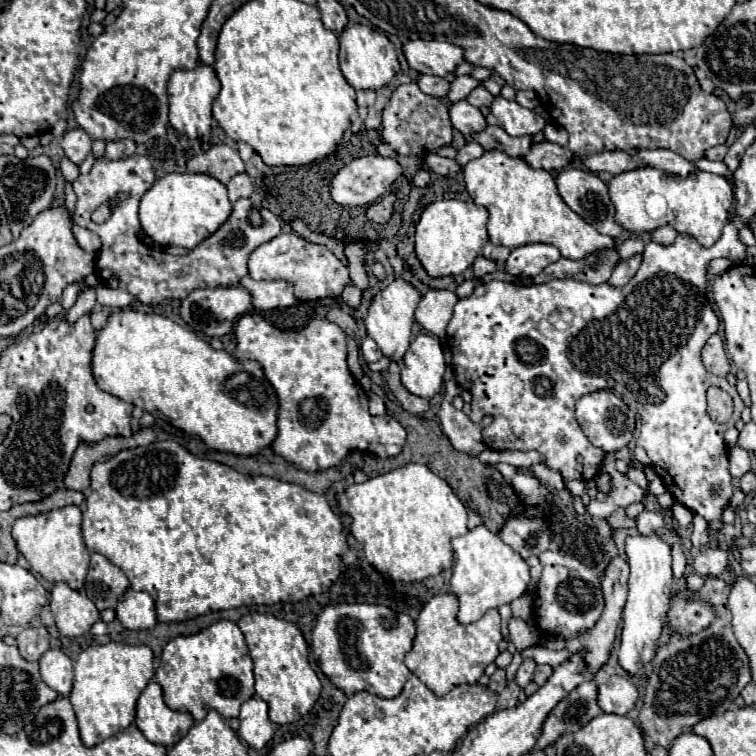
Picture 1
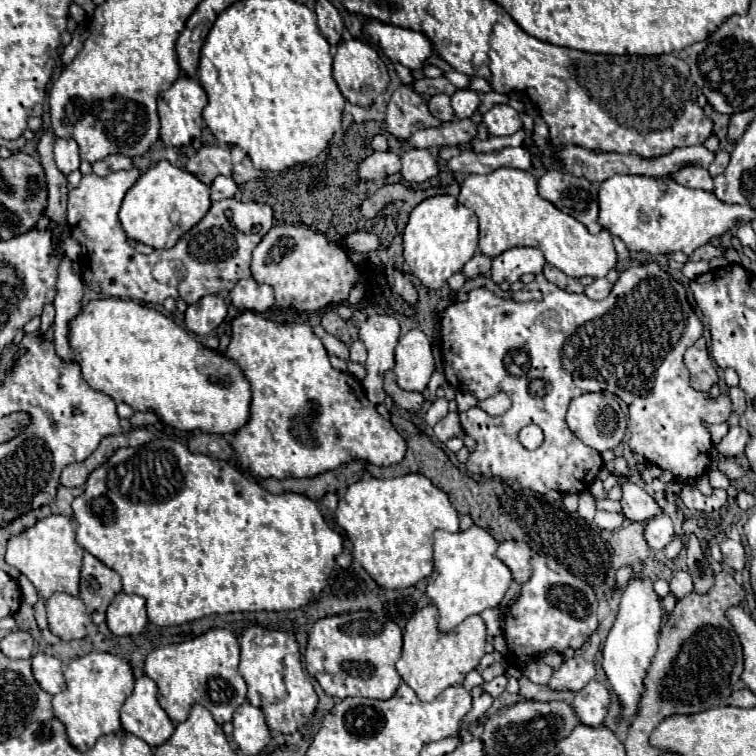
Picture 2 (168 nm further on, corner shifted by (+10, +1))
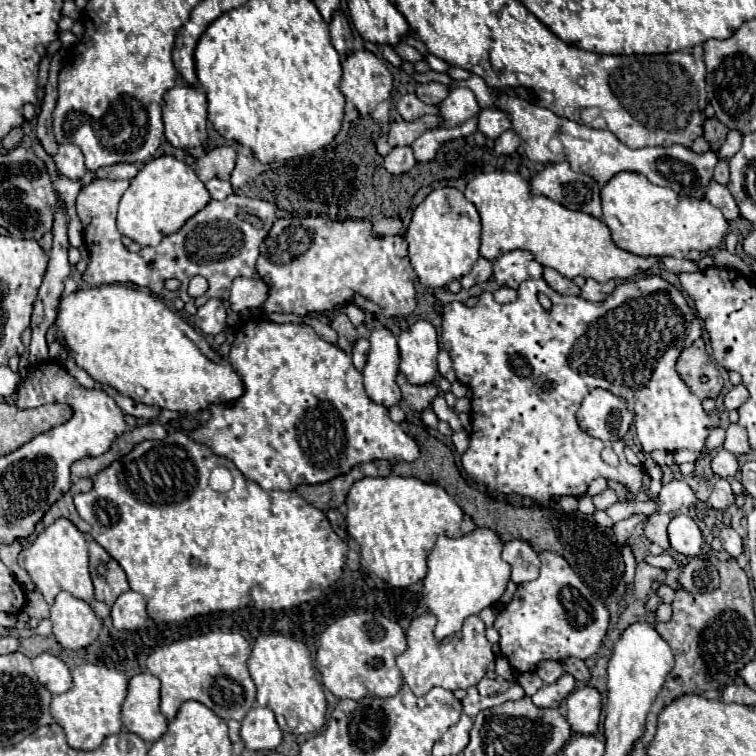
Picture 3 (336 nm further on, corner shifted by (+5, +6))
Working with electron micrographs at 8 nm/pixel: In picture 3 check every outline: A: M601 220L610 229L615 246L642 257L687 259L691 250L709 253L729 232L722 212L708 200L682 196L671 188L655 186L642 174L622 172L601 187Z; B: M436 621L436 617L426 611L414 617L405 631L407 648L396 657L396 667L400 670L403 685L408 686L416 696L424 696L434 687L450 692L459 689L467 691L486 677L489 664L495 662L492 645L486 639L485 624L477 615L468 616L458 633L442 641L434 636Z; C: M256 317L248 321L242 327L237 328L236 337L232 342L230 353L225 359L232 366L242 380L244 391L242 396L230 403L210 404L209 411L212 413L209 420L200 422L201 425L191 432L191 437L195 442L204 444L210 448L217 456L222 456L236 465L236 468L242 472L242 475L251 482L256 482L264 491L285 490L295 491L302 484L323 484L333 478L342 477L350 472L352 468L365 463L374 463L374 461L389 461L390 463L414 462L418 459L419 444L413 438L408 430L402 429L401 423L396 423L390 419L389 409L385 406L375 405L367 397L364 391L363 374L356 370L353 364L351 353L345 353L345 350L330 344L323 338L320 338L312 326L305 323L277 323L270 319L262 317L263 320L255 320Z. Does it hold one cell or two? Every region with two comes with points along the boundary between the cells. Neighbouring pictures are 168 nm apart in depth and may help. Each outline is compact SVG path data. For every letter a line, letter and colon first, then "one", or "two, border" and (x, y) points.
A: one
B: one
C: one

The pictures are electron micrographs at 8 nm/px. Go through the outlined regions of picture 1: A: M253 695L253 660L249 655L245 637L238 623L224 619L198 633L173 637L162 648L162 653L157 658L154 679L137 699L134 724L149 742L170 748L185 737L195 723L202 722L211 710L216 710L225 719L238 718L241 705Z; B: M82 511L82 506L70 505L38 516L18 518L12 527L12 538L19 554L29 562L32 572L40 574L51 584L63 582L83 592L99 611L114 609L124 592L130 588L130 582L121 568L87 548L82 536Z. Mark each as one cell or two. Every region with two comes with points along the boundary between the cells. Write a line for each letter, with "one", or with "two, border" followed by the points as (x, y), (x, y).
A: two, border (153, 679), (162, 690), (164, 703), (170, 709), (186, 712), (195, 722)
B: two, border (91, 553), (87, 572), (83, 591)

